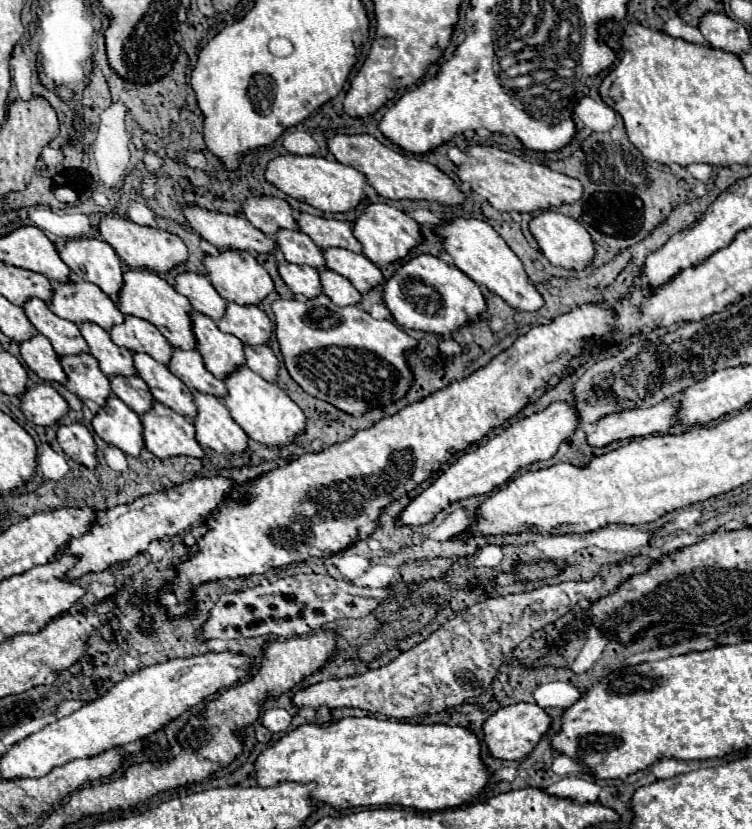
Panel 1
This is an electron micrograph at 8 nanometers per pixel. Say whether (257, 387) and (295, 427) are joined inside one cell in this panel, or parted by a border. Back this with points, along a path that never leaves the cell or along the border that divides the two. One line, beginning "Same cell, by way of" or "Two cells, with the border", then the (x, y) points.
Same cell, by way of (285, 421)

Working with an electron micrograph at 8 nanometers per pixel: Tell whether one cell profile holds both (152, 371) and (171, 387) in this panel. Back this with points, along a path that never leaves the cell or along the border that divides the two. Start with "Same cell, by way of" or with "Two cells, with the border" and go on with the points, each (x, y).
Same cell, by way of (161, 378)

